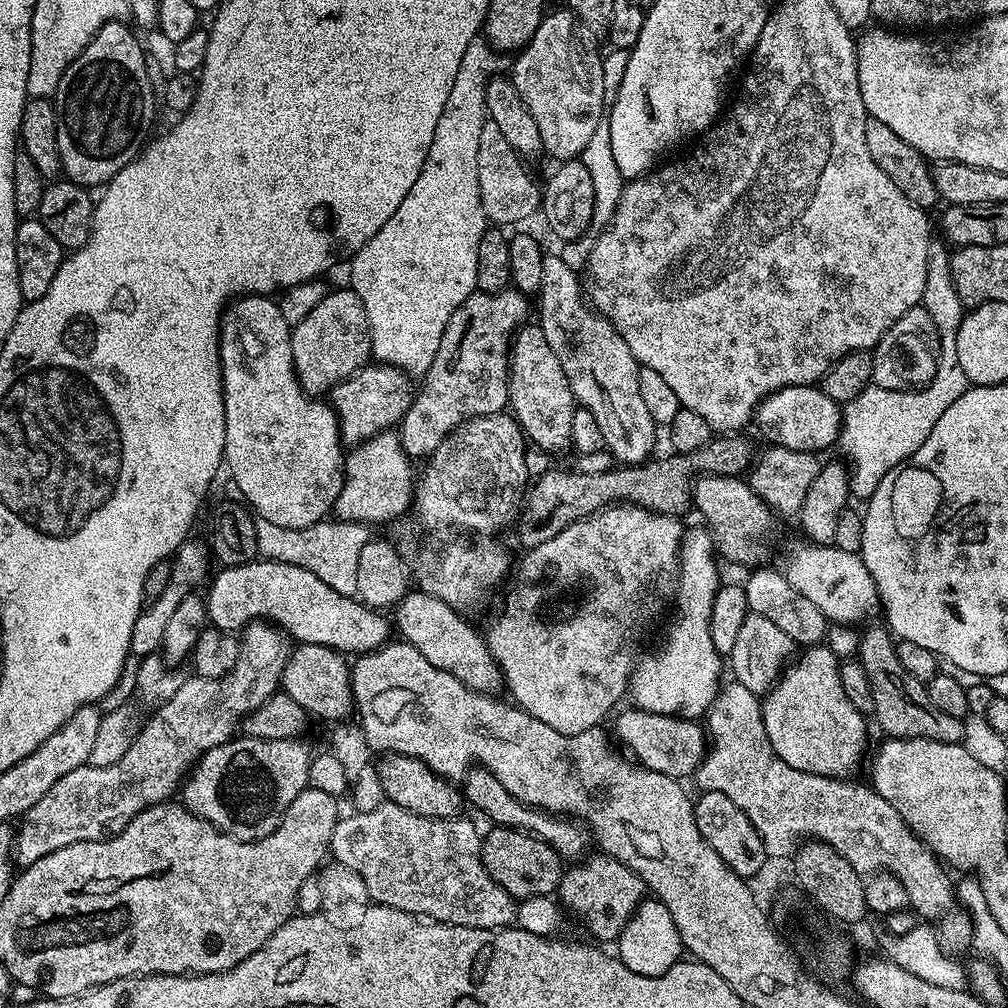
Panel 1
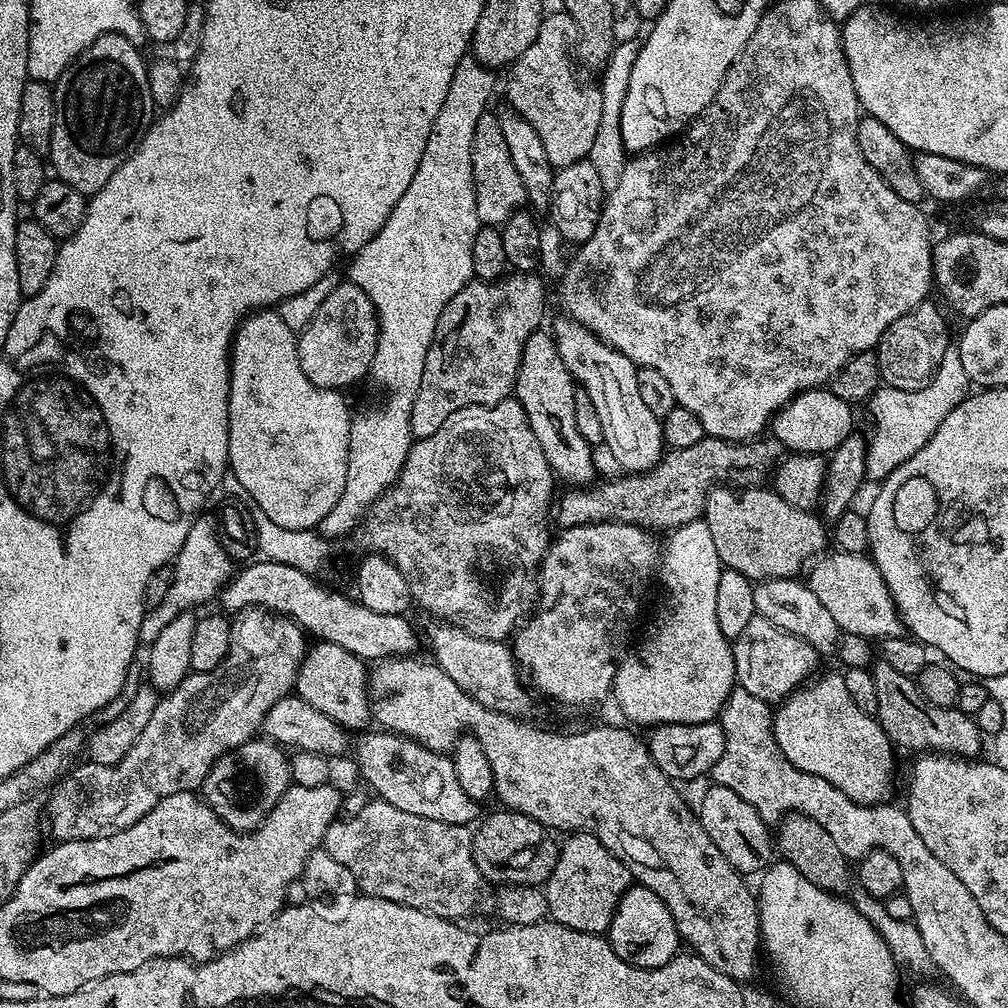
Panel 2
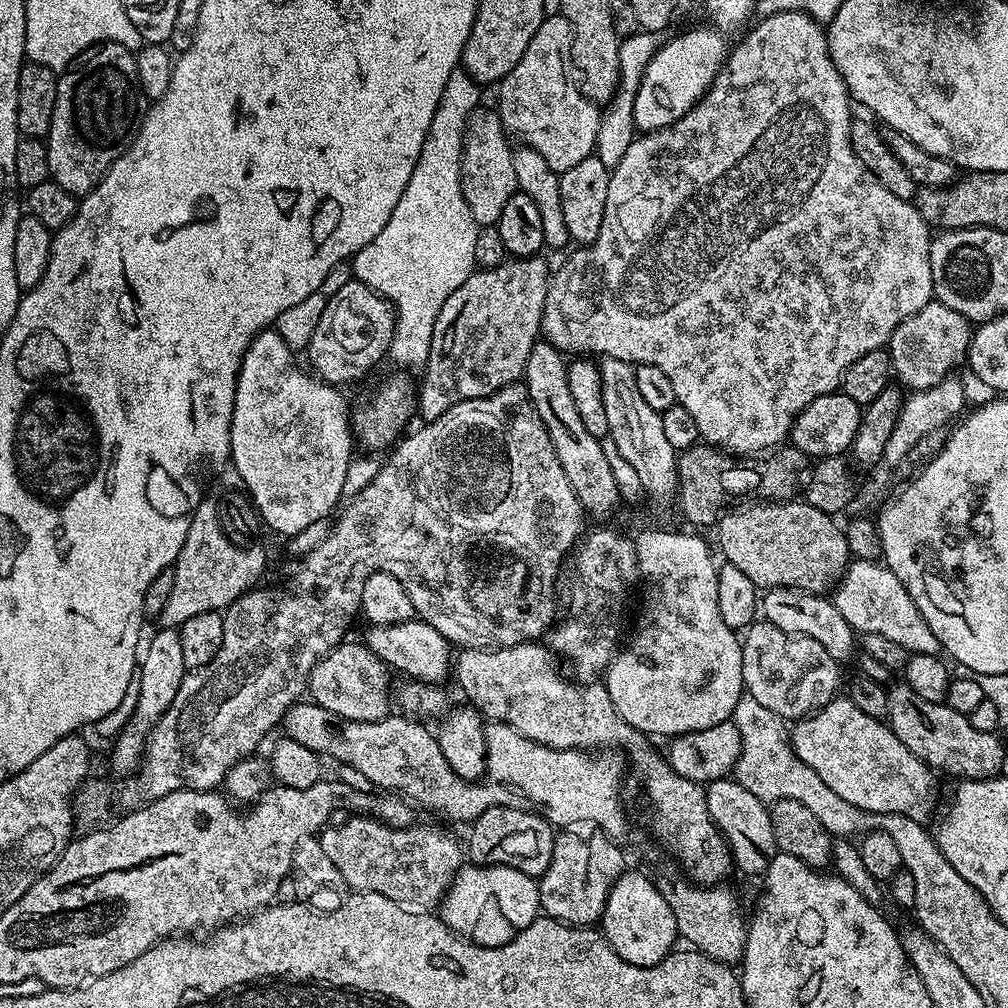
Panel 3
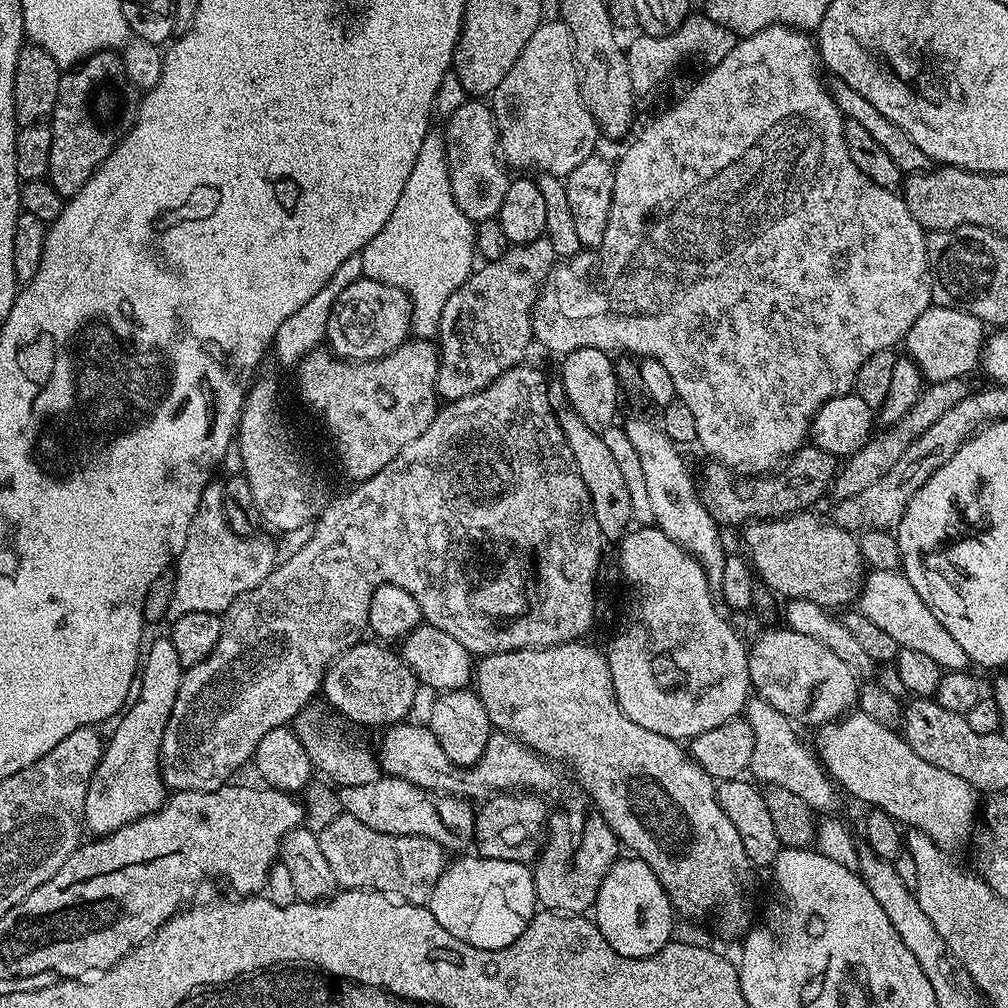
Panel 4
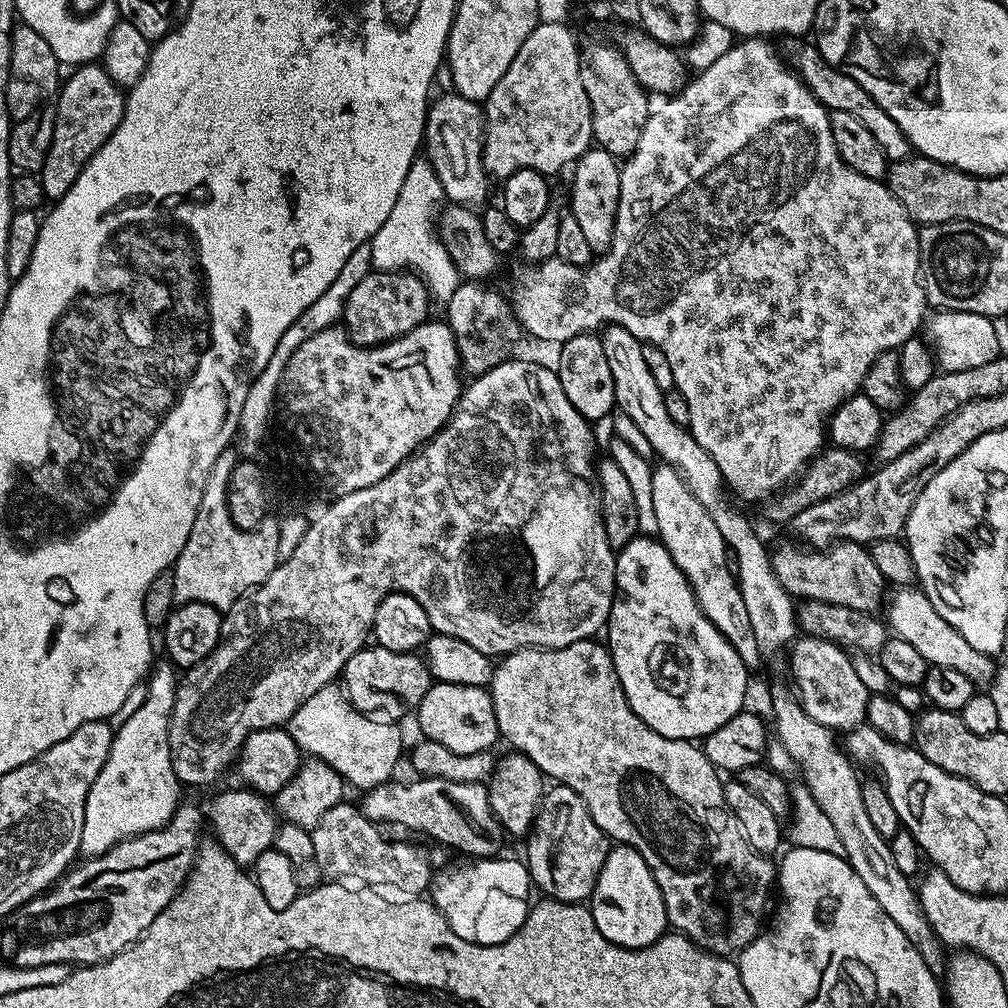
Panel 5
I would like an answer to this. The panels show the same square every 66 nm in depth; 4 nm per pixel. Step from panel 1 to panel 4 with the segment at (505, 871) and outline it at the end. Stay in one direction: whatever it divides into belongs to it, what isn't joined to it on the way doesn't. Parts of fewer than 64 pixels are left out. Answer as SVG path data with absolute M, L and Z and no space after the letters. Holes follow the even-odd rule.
M501 792L488 798L484 809L476 815L474 844L482 857L498 858L500 861L531 863L537 859L548 821L546 806L541 797L524 792Z

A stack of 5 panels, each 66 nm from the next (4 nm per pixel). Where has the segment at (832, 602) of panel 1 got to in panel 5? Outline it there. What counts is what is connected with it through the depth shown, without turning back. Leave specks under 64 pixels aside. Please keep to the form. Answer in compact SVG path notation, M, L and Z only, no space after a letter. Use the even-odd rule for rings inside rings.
M900 586L893 592L896 593L893 596L891 593L886 604L886 624L895 639L910 642L910 646L914 646L914 650L918 650L918 654L922 654L922 658L926 658L928 665L933 668L949 667L964 674L976 686L984 686L991 681L998 669L997 661L982 654L982 650L974 650L974 646L970 646L970 642L966 642L966 638L962 638L962 634L958 634L958 630L954 630L954 626L950 626L950 622L946 622L938 610L934 610L930 598L926 598L919 587Z

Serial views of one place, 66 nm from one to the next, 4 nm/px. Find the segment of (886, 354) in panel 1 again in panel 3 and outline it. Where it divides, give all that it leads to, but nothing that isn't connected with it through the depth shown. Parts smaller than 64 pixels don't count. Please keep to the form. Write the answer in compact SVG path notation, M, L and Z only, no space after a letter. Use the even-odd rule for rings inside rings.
M937 300L928 301L922 310L900 323L886 345L889 367L893 377L911 391L930 389L947 379L959 363L967 359L972 340L972 324L964 315L950 310Z

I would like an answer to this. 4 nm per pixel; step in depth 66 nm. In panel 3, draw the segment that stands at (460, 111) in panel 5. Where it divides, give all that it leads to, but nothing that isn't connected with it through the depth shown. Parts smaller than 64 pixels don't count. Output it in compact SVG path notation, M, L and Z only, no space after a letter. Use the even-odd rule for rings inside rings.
M481 106L477 108L469 117L468 125L464 127L464 149L460 159L460 181L462 182L462 194L466 198L466 206L470 206L470 214L478 226L494 226L498 222L506 202L518 190L514 178L512 149L513 145L510 143L500 121L499 111L495 107Z

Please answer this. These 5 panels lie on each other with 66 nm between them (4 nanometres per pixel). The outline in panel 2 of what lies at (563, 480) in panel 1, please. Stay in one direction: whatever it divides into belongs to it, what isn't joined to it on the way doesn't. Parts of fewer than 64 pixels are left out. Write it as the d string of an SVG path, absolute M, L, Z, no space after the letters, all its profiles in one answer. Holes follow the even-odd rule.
M705 434L694 446L665 451L648 472L621 474L616 479L604 478L591 486L572 486L564 490L568 492L560 492L554 504L554 524L556 520L557 529L563 530L613 520L649 530L681 528L703 513L704 498L717 481L732 486L759 485L767 476L769 479L785 452L782 442L771 434L751 440L723 440Z

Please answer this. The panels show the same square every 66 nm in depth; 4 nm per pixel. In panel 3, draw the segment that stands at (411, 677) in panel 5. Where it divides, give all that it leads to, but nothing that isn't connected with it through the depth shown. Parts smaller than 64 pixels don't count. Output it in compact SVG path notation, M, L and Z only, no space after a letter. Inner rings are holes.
M361 641L341 642L319 660L308 677L308 692L315 704L354 721L380 721L389 715L391 668Z

